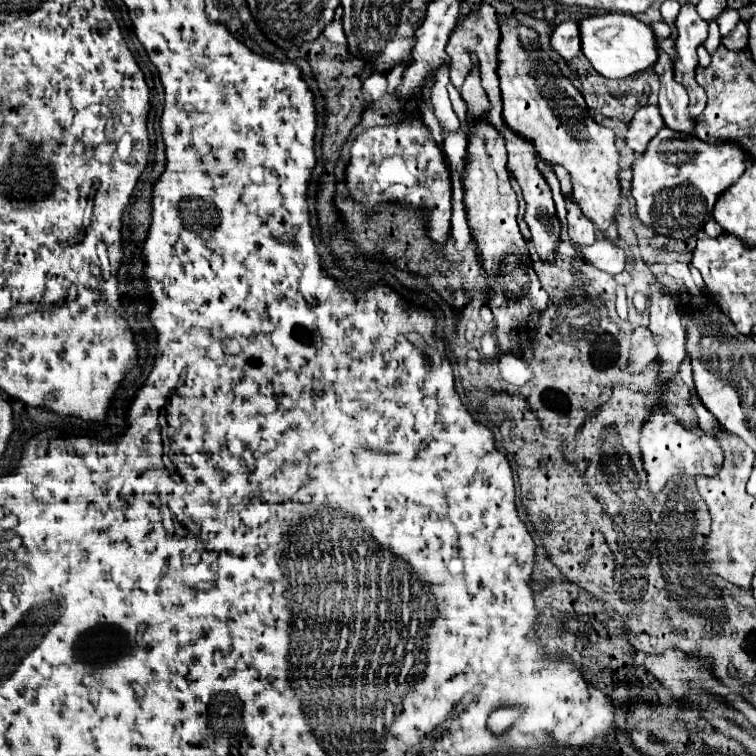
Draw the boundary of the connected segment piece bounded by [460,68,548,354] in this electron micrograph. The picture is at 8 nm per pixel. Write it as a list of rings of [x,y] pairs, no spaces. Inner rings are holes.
[[[474,68],[468,76],[468,80],[462,84],[460,90],[466,106],[468,106],[468,116],[474,120],[474,126],[470,128],[472,136],[468,142],[468,162],[466,162],[466,172],[464,172],[464,204],[468,212],[468,224],[472,230],[472,238],[478,244],[478,252],[484,264],[484,272],[490,280],[488,284],[488,306],[494,314],[496,322],[496,336],[500,344],[502,354],[514,352],[510,334],[518,332],[520,328],[526,326],[524,316],[530,316],[534,310],[544,310],[548,308],[548,294],[542,290],[540,280],[536,272],[532,270],[532,262],[526,250],[526,242],[520,234],[518,228],[518,200],[516,192],[510,186],[510,172],[504,168],[506,164],[506,148],[504,140],[500,140],[500,134],[488,126],[486,122],[476,122],[476,116],[488,110],[488,98],[484,88],[480,86],[480,76],[478,70]]]

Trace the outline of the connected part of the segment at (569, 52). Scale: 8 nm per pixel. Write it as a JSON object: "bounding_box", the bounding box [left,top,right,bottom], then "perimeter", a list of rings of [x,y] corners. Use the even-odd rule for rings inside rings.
{"bounding_box":[550,20,580,62],"perimeter":[[[568,20],[554,28],[550,36],[552,50],[562,56],[566,62],[576,58],[580,54],[580,38],[578,38],[578,22]]]}

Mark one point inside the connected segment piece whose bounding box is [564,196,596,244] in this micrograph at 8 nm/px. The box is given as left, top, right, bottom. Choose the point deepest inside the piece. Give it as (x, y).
(581, 229)

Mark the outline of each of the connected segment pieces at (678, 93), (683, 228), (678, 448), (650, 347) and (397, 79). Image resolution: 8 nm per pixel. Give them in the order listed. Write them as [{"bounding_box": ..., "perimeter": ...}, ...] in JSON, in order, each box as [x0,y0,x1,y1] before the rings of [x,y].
[{"bounding_box":[654,48,694,134],"perimeter":[[[658,48],[658,60],[654,64],[654,72],[660,76],[660,114],[668,128],[694,134],[694,116],[688,112],[688,94],[684,86],[676,82],[672,72],[672,58]]]},{"bounding_box":[632,130,752,238],"perimeter":[[[664,130],[664,134],[656,134],[650,140],[644,156],[634,160],[634,166],[632,166],[632,196],[636,200],[638,218],[644,224],[652,224],[652,228],[658,234],[664,234],[670,238],[696,236],[700,228],[712,218],[712,208],[716,198],[744,174],[750,162],[752,162],[750,152],[746,152],[740,144],[738,146],[728,144],[728,140],[722,140],[720,144],[708,144],[696,136],[668,138]]]},{"bounding_box":[640,412,724,492],"perimeter":[[[652,412],[648,416],[648,422],[644,424],[642,438],[640,438],[640,450],[644,458],[644,468],[648,472],[648,486],[652,492],[662,490],[662,486],[668,482],[670,476],[714,476],[720,472],[720,464],[724,460],[724,454],[712,436],[694,436],[686,432],[678,420],[670,412]]]},{"bounding_box":[632,326,658,366],"perimeter":[[[638,326],[632,332],[632,360],[636,362],[634,366],[646,366],[648,362],[652,362],[656,358],[658,352],[658,344],[656,344],[656,336],[652,336],[652,332],[648,332],[648,326]]]},{"bounding_box":[386,63,407,94],"perimeter":[[[405,63],[399,64],[386,75],[388,80],[386,92],[388,94],[393,94],[396,91],[397,86],[401,82],[403,71],[406,67],[407,65]]]}]

